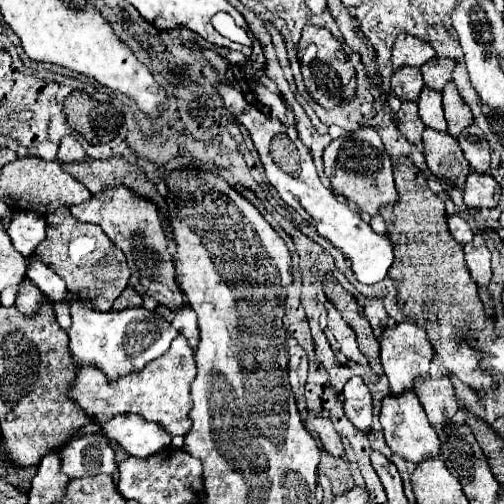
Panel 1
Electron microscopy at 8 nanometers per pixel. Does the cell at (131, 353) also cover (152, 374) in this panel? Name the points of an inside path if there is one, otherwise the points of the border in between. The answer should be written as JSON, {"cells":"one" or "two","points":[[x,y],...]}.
{"cells":"two","points":[[93,364],[102,369],[103,373],[106,373],[110,380],[113,380],[129,374],[131,371],[144,369],[147,363],[166,353],[174,340]]}

